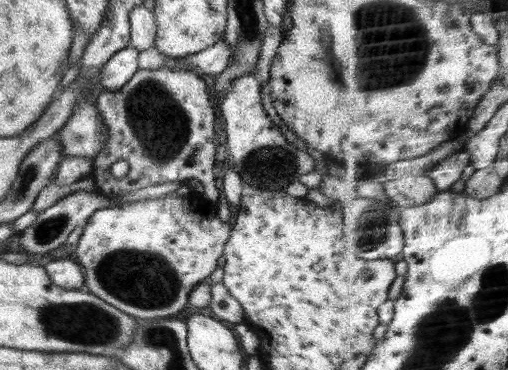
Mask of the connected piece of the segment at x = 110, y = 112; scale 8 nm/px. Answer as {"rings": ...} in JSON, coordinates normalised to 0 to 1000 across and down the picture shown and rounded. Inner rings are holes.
{"rings":[[[313,184],[307,189],[291,189],[291,186],[276,186],[274,192],[266,195],[258,214],[238,238],[232,243],[203,243],[195,257],[189,286],[195,297],[199,322],[207,330],[211,346],[211,381],[205,386],[205,400],[189,419],[183,430],[183,457],[179,476],[183,489],[187,489],[187,505],[193,508],[195,522],[207,524],[215,535],[230,535],[236,527],[250,522],[252,516],[266,516],[268,511],[287,508],[293,503],[309,503],[313,497],[329,495],[329,492],[354,492],[364,495],[364,489],[374,484],[388,484],[404,500],[404,532],[407,543],[413,543],[417,551],[425,551],[431,543],[431,516],[425,508],[425,484],[419,478],[419,468],[423,468],[423,457],[431,454],[433,446],[423,446],[427,435],[423,432],[423,386],[419,376],[423,376],[423,354],[419,351],[419,338],[423,338],[423,289],[415,281],[415,270],[411,259],[417,254],[407,241],[407,224],[390,205],[384,192],[372,189],[341,189],[337,184]],[[236,430],[244,430],[254,443],[256,459],[246,478],[240,484],[228,484],[222,478],[217,465],[217,451],[228,435]]]}

